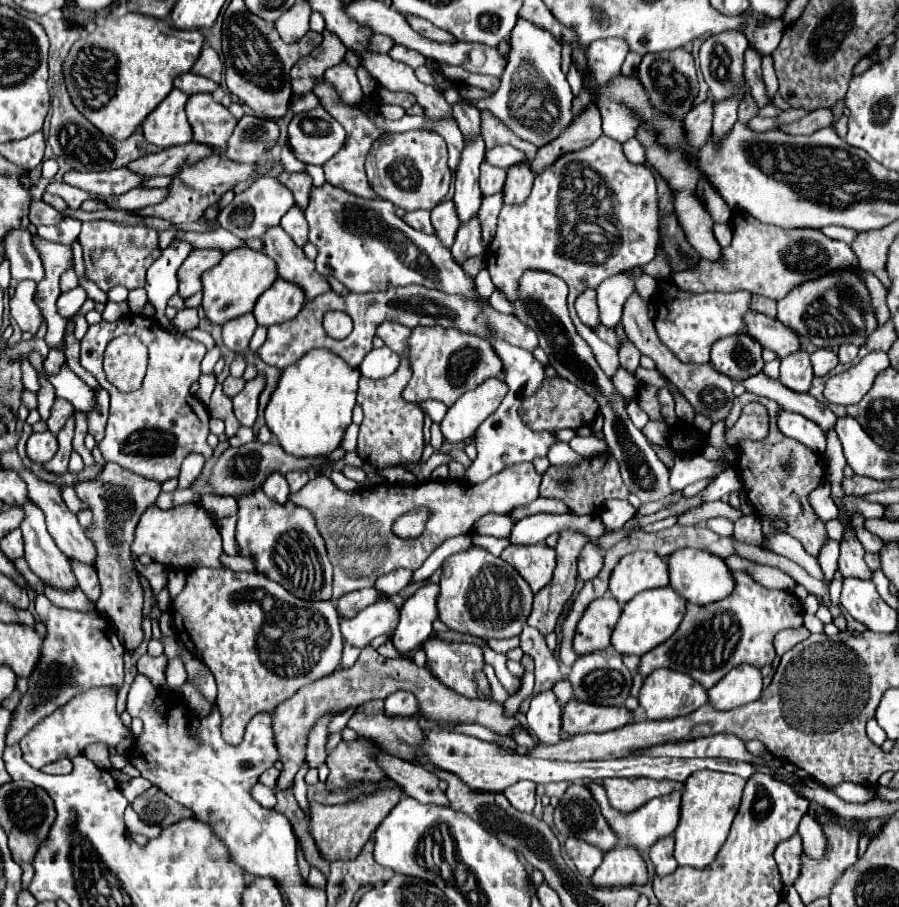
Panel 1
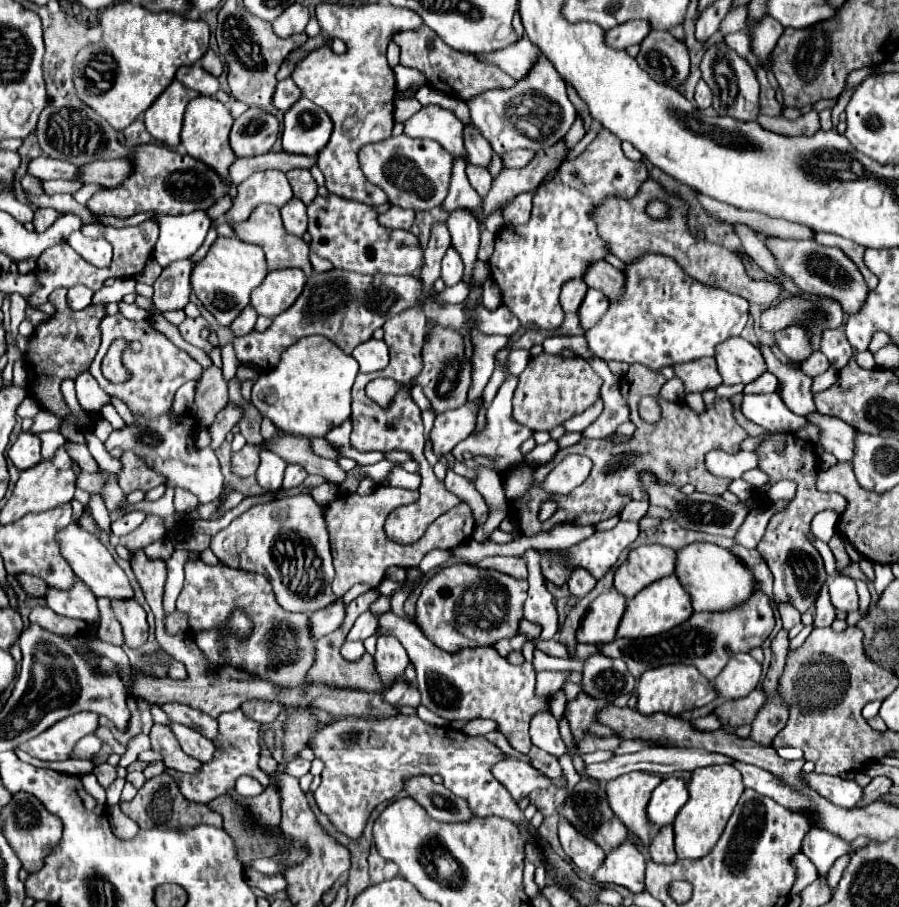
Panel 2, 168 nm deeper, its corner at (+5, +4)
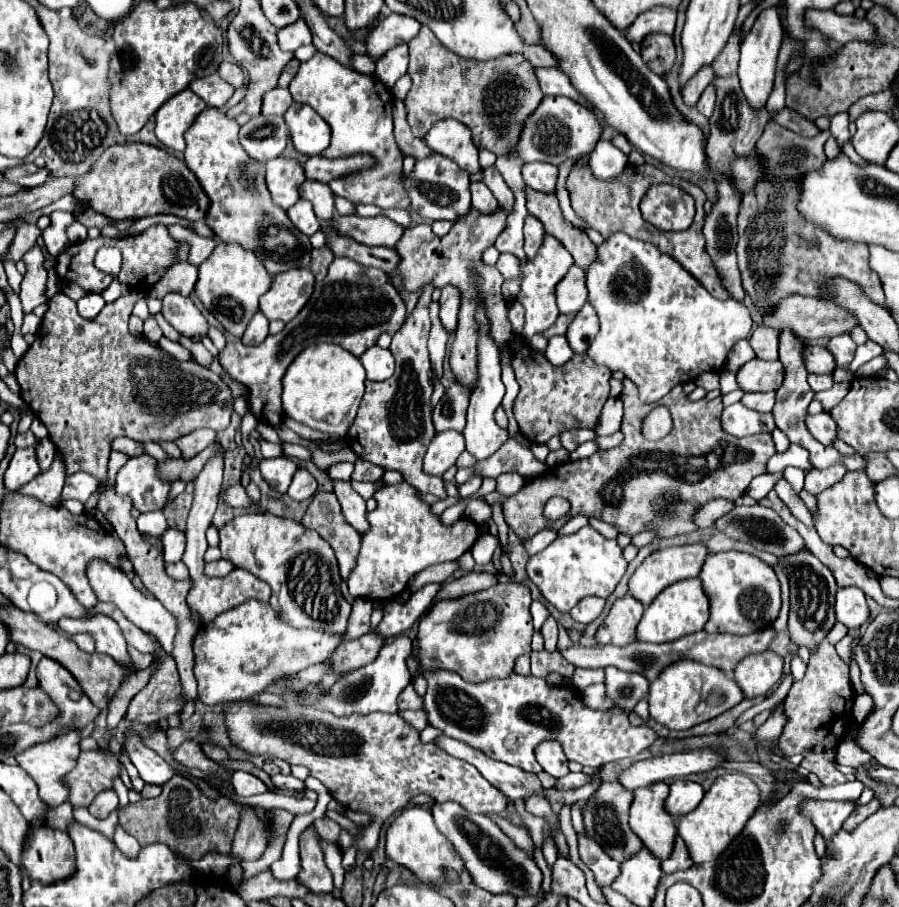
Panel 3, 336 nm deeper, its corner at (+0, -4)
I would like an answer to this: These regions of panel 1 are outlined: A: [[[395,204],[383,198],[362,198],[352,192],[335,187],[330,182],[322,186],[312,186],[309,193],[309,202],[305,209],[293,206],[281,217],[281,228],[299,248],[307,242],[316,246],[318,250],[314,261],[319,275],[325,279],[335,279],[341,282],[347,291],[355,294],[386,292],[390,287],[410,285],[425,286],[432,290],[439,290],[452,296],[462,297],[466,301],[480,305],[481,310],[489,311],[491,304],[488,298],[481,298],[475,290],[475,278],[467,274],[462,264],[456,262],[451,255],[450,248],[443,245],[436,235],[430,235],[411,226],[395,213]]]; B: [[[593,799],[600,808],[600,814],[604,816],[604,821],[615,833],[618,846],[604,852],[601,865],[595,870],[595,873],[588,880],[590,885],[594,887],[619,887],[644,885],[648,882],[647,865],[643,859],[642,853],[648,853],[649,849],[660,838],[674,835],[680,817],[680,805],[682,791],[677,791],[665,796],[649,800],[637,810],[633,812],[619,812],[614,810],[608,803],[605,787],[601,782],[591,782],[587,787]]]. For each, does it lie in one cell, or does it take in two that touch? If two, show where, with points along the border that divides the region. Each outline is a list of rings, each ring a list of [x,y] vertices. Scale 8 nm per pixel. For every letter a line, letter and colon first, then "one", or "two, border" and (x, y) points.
A: two, border (304, 209), (303, 215), (307, 223), (308, 241)
B: two, border (617, 846), (632, 846), (641, 853)

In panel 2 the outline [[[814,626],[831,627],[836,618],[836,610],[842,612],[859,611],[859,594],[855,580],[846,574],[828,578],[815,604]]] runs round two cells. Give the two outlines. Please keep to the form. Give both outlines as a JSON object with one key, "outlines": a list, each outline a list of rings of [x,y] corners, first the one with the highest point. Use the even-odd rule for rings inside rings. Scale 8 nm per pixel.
{"outlines":[[[[846,574],[828,578],[826,583],[830,596],[830,603],[842,612],[859,611],[859,594],[855,580]]],[[[827,585],[821,588],[815,608],[816,613],[814,614],[813,623],[815,627],[831,627],[831,624],[837,620],[836,608],[830,603]]]]}

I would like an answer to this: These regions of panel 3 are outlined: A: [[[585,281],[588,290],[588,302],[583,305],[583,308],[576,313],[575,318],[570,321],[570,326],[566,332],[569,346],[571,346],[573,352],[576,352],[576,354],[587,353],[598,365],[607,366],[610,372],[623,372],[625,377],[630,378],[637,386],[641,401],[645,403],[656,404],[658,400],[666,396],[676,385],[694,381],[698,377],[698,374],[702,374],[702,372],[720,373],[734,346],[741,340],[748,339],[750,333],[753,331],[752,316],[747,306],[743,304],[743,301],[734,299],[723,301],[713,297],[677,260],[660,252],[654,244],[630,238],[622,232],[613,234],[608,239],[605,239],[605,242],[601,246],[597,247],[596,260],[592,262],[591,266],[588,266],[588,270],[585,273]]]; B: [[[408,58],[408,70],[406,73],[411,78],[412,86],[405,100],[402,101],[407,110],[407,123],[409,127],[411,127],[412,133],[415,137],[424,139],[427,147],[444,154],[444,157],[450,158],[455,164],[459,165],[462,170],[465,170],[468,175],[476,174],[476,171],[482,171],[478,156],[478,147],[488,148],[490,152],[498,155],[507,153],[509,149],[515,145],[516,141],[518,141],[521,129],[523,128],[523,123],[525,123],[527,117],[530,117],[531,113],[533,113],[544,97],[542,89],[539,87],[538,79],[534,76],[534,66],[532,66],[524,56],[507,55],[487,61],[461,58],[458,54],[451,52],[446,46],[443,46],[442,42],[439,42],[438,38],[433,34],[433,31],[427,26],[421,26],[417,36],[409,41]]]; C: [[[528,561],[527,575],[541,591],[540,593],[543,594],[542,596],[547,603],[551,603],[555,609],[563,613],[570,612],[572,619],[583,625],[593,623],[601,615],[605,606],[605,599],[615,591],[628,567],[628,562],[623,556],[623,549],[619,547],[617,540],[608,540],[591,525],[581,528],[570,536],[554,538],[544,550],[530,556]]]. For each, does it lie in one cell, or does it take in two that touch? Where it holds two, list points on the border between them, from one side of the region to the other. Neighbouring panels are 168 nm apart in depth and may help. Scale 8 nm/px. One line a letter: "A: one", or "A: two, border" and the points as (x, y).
A: two, border (588, 300), (599, 320), (599, 329), (585, 350), (586, 352)
B: two, border (423, 138), (437, 120), (453, 117), (467, 127), (471, 132), (471, 140), (477, 147)
C: two, border (604, 599), (595, 595), (585, 596), (570, 611)

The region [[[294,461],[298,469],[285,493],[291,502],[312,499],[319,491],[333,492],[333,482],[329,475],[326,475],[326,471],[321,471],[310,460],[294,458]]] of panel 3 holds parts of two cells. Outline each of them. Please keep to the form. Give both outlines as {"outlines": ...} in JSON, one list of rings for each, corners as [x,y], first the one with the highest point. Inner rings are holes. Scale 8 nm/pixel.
{"outlines":[[[[294,458],[295,463],[297,464],[297,467],[305,467],[307,471],[313,477],[315,480],[317,480],[318,483],[318,489],[317,492],[327,491],[327,492],[333,492],[333,482],[331,478],[329,478],[329,475],[326,475],[326,471],[321,471],[315,464],[313,464],[310,460],[300,460],[298,458]]],[[[299,467],[285,495],[290,497],[291,502],[304,501],[308,498],[312,499],[312,496],[317,493],[317,489],[318,483],[313,475],[305,467]]]]}

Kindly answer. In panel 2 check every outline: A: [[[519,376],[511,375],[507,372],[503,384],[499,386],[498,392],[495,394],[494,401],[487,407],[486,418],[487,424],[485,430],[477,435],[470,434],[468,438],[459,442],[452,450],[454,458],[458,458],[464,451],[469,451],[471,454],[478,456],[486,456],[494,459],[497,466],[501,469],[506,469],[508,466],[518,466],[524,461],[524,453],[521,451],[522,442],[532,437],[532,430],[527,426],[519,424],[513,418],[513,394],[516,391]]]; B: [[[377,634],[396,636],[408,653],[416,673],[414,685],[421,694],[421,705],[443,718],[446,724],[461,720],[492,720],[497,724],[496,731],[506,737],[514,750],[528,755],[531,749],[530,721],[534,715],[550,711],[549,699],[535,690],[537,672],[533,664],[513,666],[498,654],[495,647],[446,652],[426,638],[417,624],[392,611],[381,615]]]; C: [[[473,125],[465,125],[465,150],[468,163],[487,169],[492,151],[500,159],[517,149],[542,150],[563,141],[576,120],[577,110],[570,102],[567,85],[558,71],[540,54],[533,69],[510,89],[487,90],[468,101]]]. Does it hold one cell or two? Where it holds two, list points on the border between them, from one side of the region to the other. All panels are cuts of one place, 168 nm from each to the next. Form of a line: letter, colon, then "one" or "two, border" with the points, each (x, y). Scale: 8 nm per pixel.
A: one
B: one
C: two, border (474, 124), (483, 137), (493, 150)

